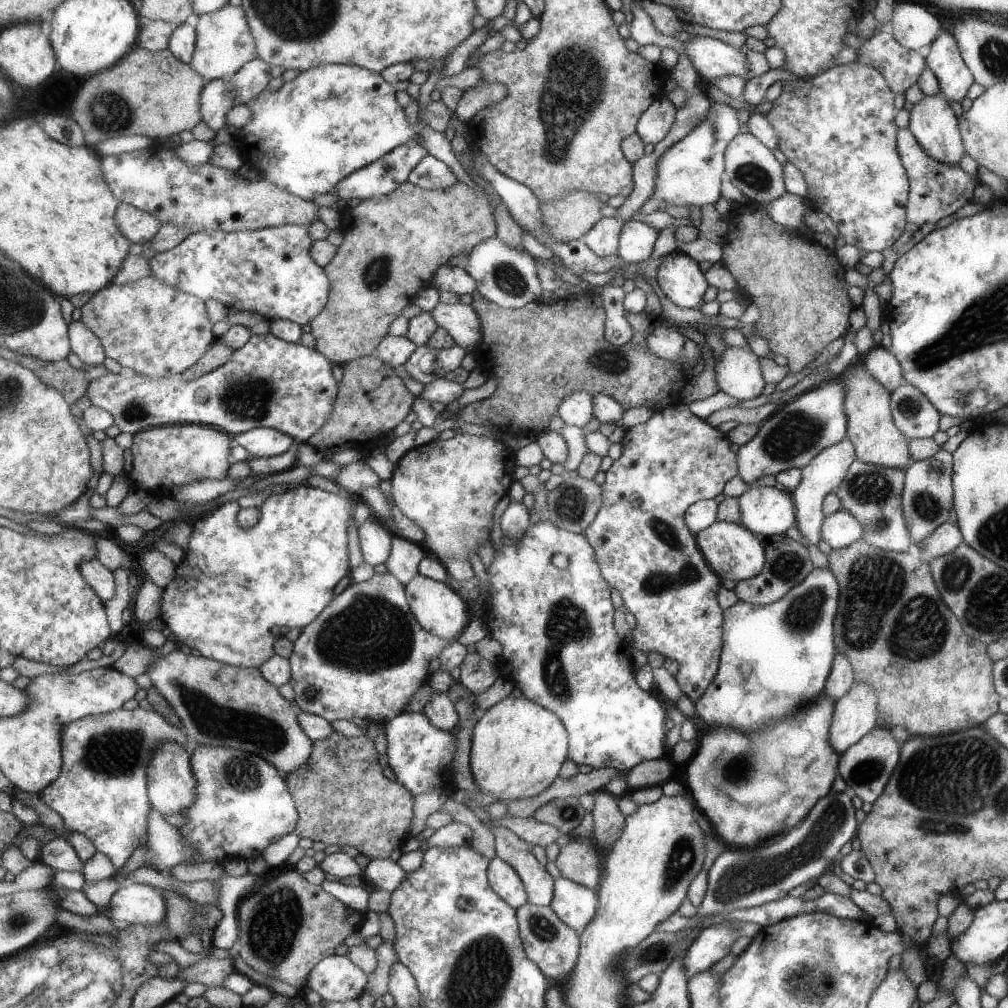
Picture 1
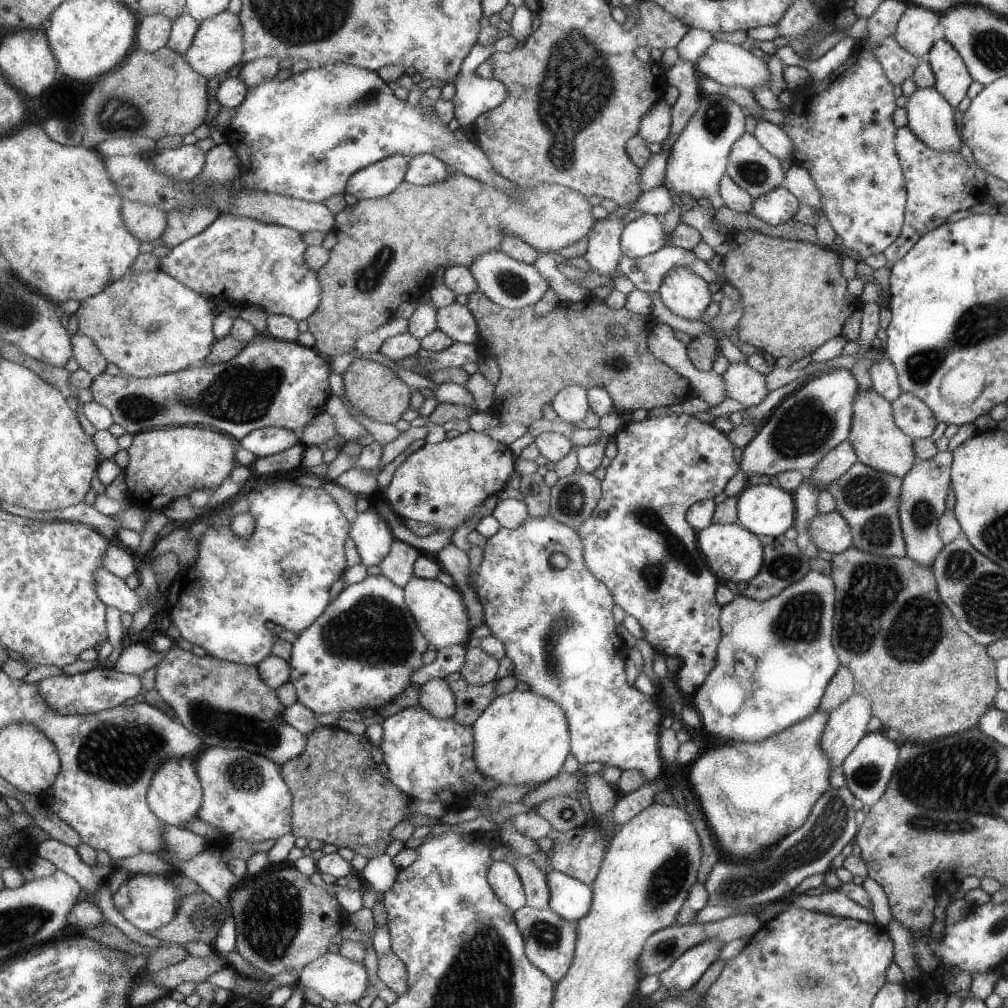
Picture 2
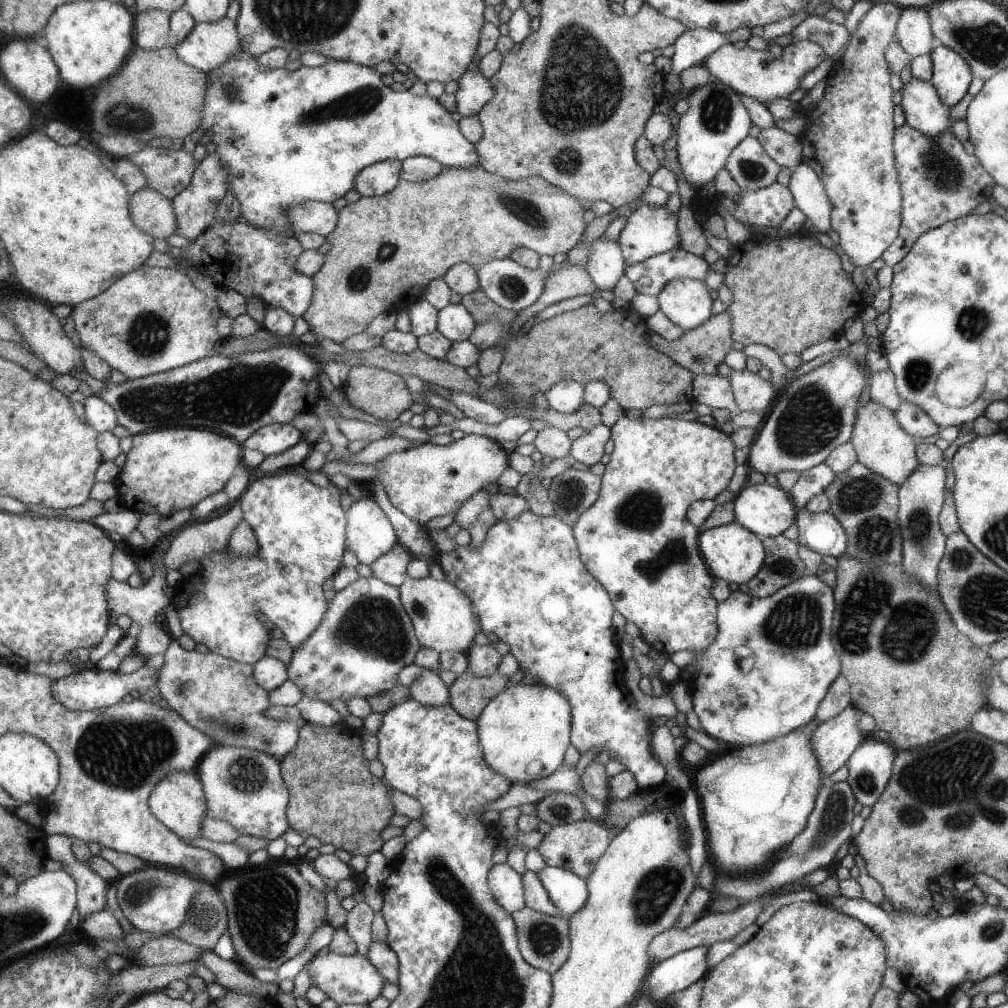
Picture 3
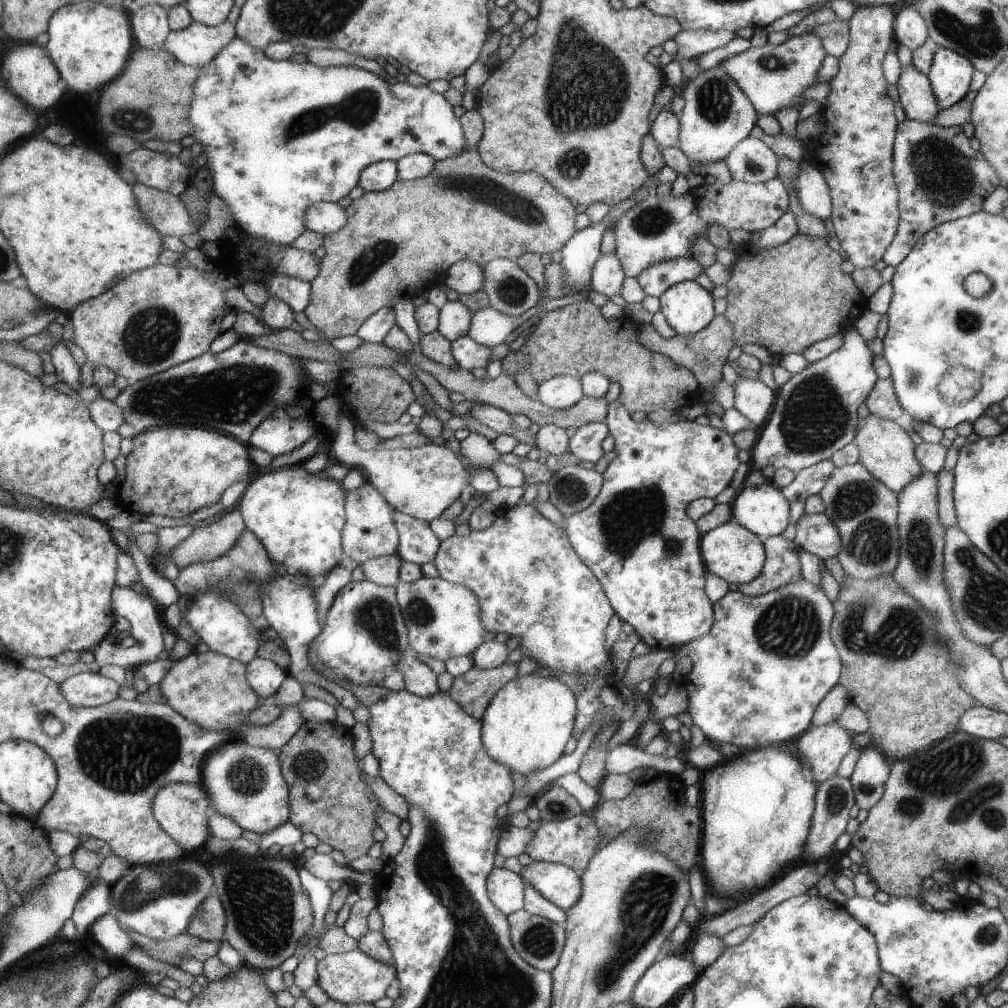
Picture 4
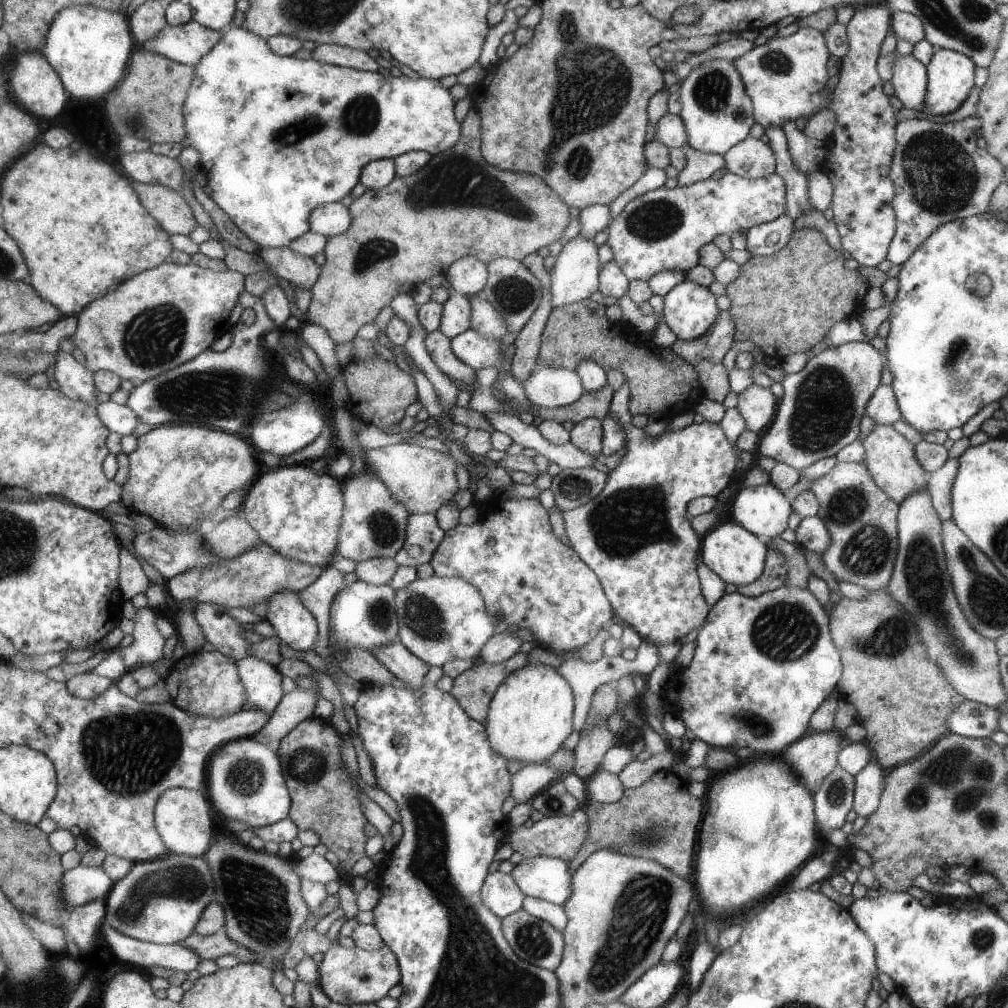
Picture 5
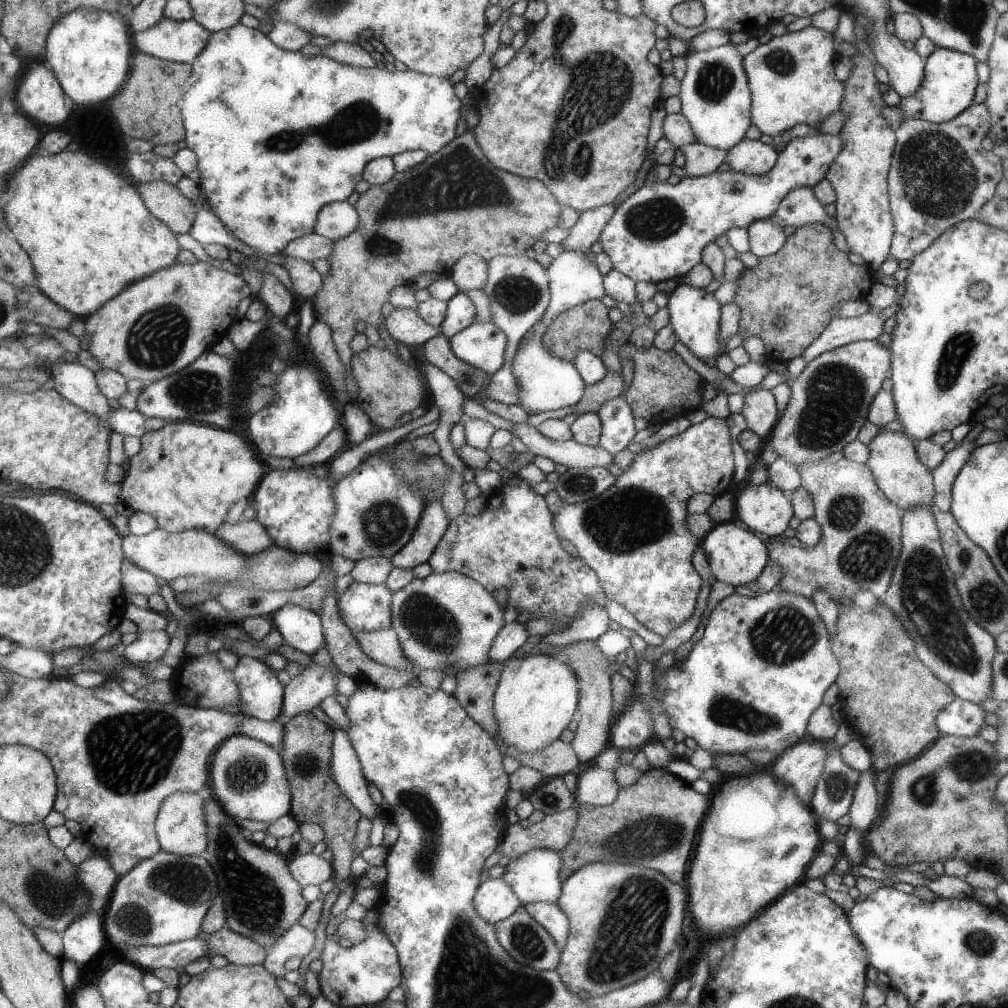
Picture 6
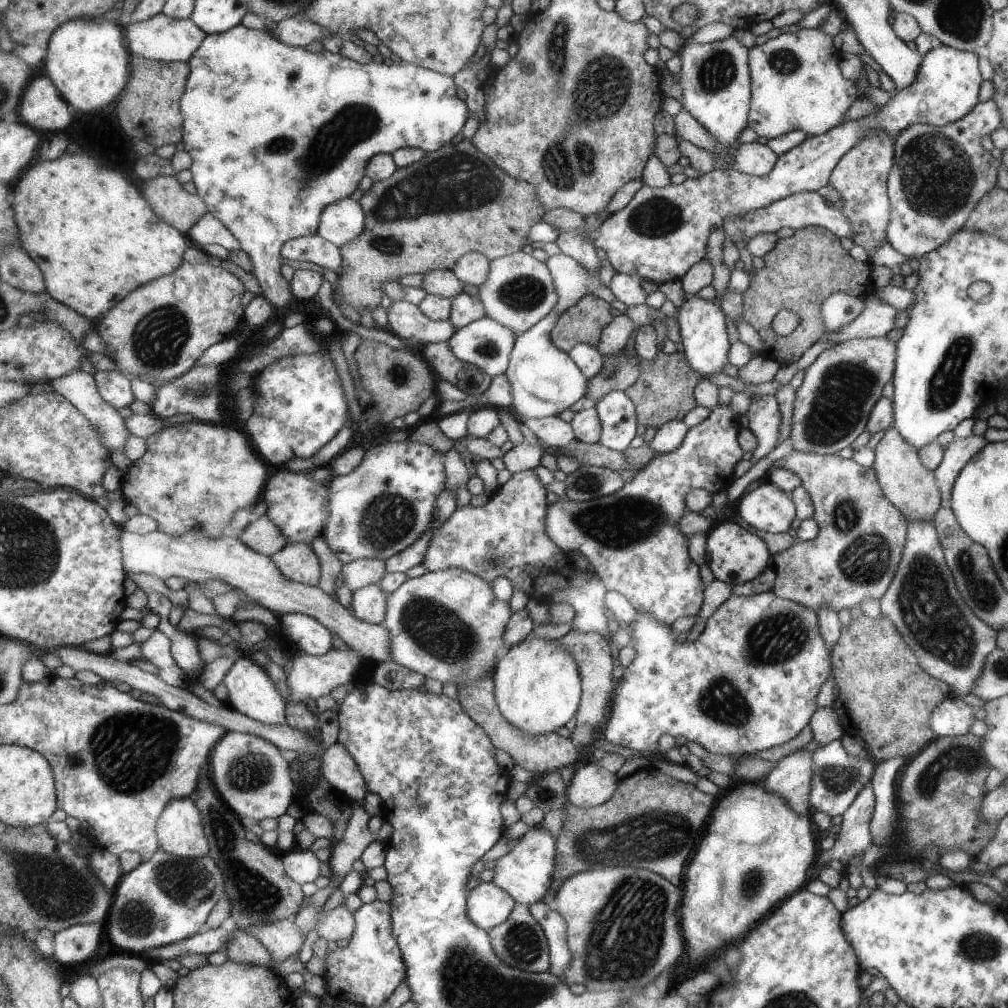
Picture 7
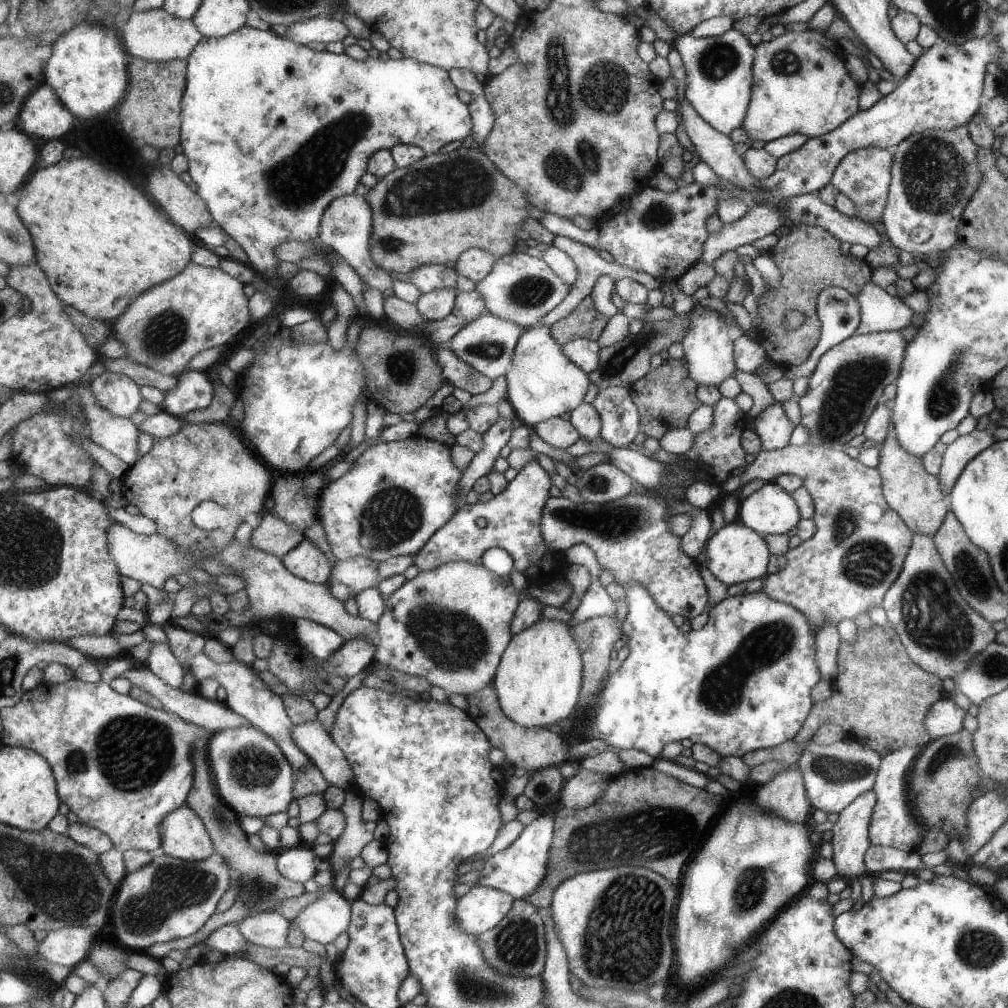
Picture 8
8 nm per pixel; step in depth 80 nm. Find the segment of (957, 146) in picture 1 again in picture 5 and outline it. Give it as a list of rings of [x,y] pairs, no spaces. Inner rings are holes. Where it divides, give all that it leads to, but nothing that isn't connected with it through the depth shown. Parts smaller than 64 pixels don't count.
[[[911,54],[897,55],[892,68],[890,82],[903,107],[921,110],[925,105],[927,86],[926,68],[915,60]]]

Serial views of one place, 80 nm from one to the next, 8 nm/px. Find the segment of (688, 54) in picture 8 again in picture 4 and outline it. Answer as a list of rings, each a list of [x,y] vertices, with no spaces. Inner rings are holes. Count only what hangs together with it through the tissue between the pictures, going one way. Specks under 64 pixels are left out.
[[[717,66],[683,84],[681,98],[683,108],[678,114],[678,142],[675,146],[688,158],[691,169],[723,161],[755,126],[756,109],[737,83]]]

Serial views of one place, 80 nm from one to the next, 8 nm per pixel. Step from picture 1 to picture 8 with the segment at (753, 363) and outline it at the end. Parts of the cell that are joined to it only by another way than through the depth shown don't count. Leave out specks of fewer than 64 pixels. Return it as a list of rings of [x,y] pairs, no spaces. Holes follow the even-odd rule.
[[[773,401],[760,410],[756,415],[750,416],[754,429],[760,438],[760,451],[774,451],[783,449],[789,440],[791,427],[787,420],[781,403]]]

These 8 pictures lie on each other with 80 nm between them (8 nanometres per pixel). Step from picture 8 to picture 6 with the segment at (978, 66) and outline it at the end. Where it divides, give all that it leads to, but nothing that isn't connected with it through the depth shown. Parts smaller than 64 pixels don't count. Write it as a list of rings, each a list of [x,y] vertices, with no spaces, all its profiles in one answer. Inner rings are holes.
[[[937,47],[924,62],[924,75],[919,88],[910,97],[899,99],[898,106],[904,121],[906,118],[921,119],[930,123],[942,123],[956,117],[971,105],[976,86],[976,58],[951,49]],[[810,133],[795,137],[779,152],[775,166],[768,173],[746,175],[734,170],[726,172],[713,171],[702,177],[683,177],[670,185],[666,181],[641,186],[614,208],[611,218],[600,232],[599,243],[602,251],[611,259],[612,268],[627,275],[635,282],[656,283],[668,278],[681,277],[697,263],[701,262],[701,252],[705,245],[714,241],[729,228],[739,226],[747,228],[752,222],[769,219],[779,208],[785,194],[796,186],[812,187],[824,178],[828,166],[840,152],[842,140],[836,135],[819,135]]]

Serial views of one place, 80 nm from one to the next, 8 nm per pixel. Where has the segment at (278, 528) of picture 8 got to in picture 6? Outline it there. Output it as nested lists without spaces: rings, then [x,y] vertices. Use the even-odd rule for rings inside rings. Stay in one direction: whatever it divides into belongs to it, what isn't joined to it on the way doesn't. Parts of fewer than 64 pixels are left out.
[[[257,519],[236,523],[221,523],[213,533],[217,538],[229,543],[235,550],[246,555],[260,553],[275,546],[267,527]]]

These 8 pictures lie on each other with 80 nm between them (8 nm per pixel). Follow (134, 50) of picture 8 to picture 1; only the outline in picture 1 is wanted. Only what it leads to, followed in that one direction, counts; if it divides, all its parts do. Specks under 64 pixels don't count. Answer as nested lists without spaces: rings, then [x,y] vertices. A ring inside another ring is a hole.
[[[228,4],[212,13],[205,13],[195,20],[197,29],[196,51],[190,64],[207,82],[213,79],[229,79],[243,66],[257,59],[257,46],[253,40],[249,20],[242,5]]]

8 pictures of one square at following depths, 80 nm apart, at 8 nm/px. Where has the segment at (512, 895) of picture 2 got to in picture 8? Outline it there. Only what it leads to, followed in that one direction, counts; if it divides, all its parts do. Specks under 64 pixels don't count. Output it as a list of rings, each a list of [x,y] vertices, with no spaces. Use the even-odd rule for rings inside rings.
[[[476,884],[458,902],[458,925],[468,933],[481,934],[507,917],[515,901],[505,891]]]

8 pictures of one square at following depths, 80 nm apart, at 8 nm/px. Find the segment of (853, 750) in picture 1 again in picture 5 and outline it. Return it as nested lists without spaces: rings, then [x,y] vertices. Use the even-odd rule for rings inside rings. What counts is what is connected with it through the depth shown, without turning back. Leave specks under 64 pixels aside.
[[[870,759],[865,766],[854,774],[856,796],[853,797],[853,810],[857,816],[867,818],[875,812],[884,788],[886,771],[875,759]]]

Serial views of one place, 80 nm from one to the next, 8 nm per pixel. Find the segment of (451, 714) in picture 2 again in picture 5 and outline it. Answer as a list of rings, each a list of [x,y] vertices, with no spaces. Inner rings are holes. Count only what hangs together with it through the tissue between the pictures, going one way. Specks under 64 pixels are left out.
[[[401,640],[377,647],[373,654],[387,668],[412,689],[420,689],[425,684],[430,664],[413,654]]]

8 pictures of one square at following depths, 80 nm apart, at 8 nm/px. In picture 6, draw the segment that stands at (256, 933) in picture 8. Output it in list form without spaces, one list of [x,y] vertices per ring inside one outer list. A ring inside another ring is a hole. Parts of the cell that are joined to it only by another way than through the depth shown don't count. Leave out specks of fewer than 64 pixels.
[[[297,923],[269,950],[264,965],[276,977],[285,978],[288,973],[285,962],[291,957],[307,956],[313,950],[315,942],[315,932]]]

